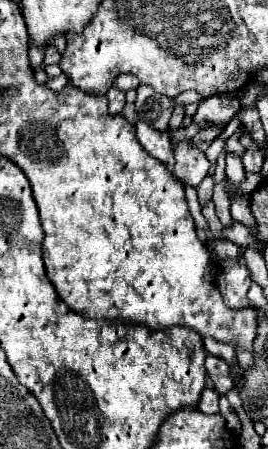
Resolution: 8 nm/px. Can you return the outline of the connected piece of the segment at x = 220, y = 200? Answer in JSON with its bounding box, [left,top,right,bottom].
[213,182,233,226]

